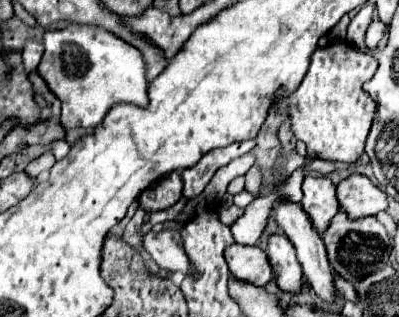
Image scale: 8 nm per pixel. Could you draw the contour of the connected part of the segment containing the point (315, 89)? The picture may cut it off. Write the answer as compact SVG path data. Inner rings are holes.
M336 42L324 50L316 50L308 74L296 92L278 100L278 108L292 118L294 136L306 144L308 158L352 164L362 156L376 112L374 100L362 90L362 84L372 78L376 68L378 62L372 56L358 52L346 42Z

